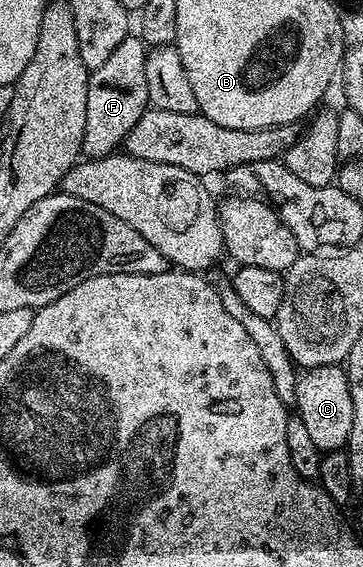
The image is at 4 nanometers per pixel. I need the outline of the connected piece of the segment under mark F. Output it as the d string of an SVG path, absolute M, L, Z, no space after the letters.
M131 33L116 45L116 49L100 65L90 72L88 81L88 109L84 109L84 141L82 155L88 159L99 159L113 155L125 144L132 125L150 107L148 80L144 77L144 61L148 48L141 34Z

